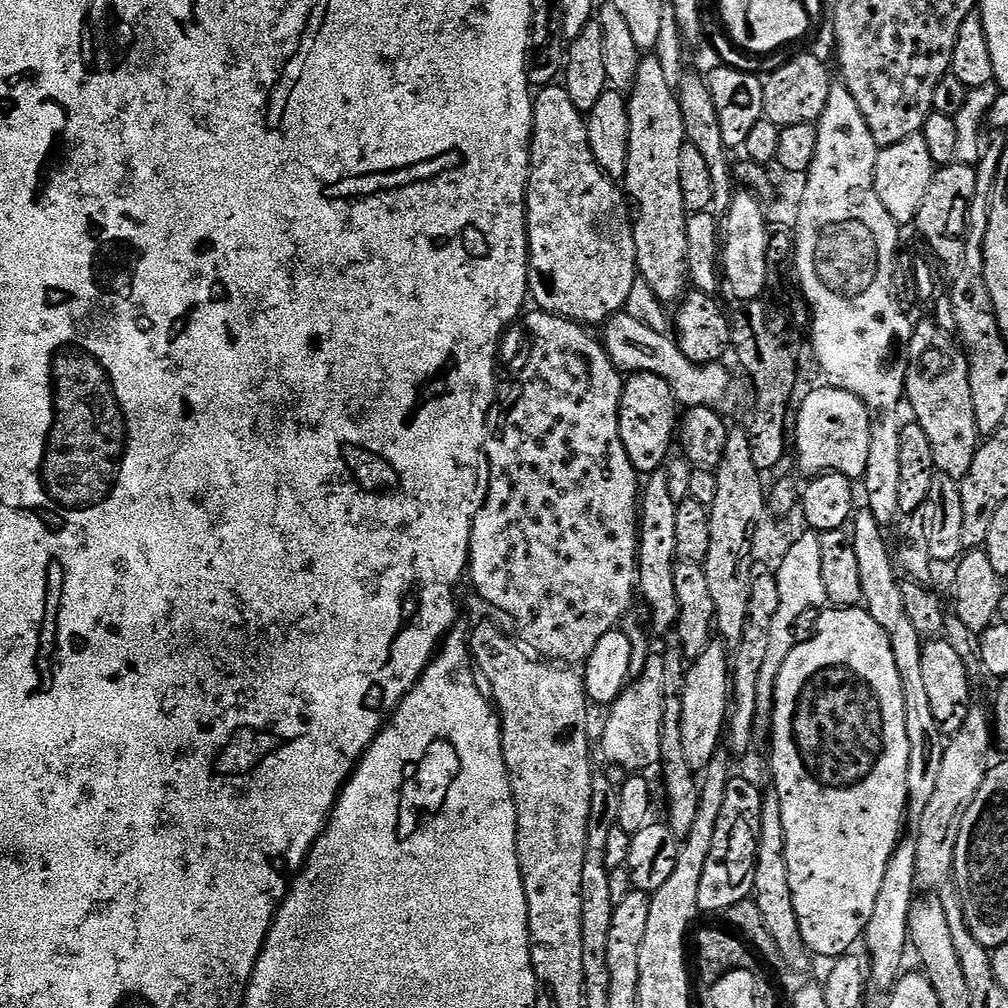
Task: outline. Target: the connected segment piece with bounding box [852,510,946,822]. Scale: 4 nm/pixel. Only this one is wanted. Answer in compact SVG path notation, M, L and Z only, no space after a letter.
M860 510L854 516L854 554L858 554L858 572L862 574L863 603L886 630L890 638L890 650L894 650L894 662L898 662L898 674L902 678L902 694L906 702L906 730L910 738L910 766L906 774L906 786L908 787L908 811L907 819L919 822L926 814L926 806L934 798L934 790L938 787L938 778L942 771L942 758L946 758L946 737L944 731L934 719L934 713L930 706L930 697L926 690L924 676L922 675L922 650L924 644L914 630L910 617L906 615L906 602L902 602L902 580L898 574L897 565L894 563L894 552L888 549L884 541L885 529L874 518L874 514L867 510Z

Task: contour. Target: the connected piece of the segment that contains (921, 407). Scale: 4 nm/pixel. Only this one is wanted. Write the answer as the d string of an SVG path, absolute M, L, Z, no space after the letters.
M928 318L921 324L917 323L912 329L912 338L906 345L906 404L912 407L915 423L926 430L926 438L930 438L930 446L934 446L934 462L937 473L951 476L959 482L964 475L974 466L976 450L982 443L982 433L976 425L974 414L974 398L970 390L970 378L968 377L968 357L964 355L963 347L958 343L957 337L951 331L937 324L935 319Z

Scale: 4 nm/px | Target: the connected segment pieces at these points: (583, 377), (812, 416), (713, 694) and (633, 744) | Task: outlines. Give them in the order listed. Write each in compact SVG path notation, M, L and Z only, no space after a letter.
M530 312L523 317L522 324L528 327L528 332L532 335L532 353L528 356L528 365L520 372L520 393L501 412L499 409L495 413L494 423L488 433L488 497L484 508L478 510L474 518L468 572L470 580L472 576L472 584L476 587L477 594L486 603L493 604L498 611L505 612L512 619L517 632L515 635L521 645L527 646L537 657L545 661L576 666L576 663L579 665L587 661L594 646L598 646L598 638L602 638L602 634L613 631L619 625L616 623L627 614L628 607L632 604L632 595L637 595L642 480L630 462L630 454L626 454L626 446L620 433L620 400L624 397L621 369L613 364L603 343L597 337L595 340L588 333L591 331L587 327L577 324L575 320L567 320L565 316L555 316L552 312Z
M823 386L816 388L804 401L799 401L794 412L794 456L800 459L800 468L809 472L809 477L823 476L825 472L837 472L849 476L856 482L863 477L866 466L870 462L870 446L872 445L873 415L854 394L841 388Z
M719 638L713 639L712 643L706 646L706 650L704 651L704 653L700 655L699 658L691 661L691 663L687 665L684 677L686 678L686 686L684 687L684 698L682 700L682 748L684 750L684 760L686 762L690 762L690 766L692 768L703 770L708 767L710 758L714 758L714 754L718 751L721 751L722 744L720 744L720 739L725 739L726 725L730 720L730 652L726 647L724 641Z
M657 654L653 660L646 661L644 673L638 676L607 709L608 717L604 720L604 752L628 774L640 774L648 770L644 768L652 768L655 764L657 767L661 763L666 706L666 664L663 655Z

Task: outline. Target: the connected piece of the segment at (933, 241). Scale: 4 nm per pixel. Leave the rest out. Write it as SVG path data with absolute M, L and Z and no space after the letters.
M971 163L945 164L935 169L921 208L916 214L914 228L920 231L921 238L932 247L933 254L940 259L949 281L959 278L966 266L968 225L972 219L972 207L976 204L977 194L978 178Z

